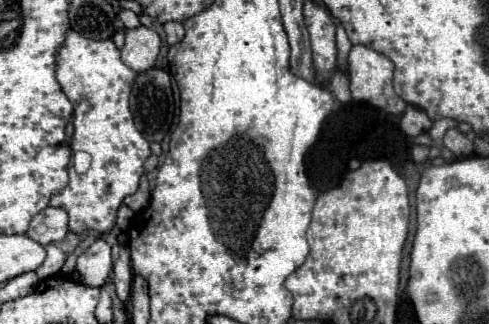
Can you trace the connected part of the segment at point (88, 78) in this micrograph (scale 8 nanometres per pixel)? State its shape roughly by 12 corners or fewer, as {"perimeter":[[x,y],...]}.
{"perimeter":[[70,31],[56,79],[74,105],[84,175],[50,199],[70,233],[108,233],[136,193],[148,141],[136,71],[112,39]]}

